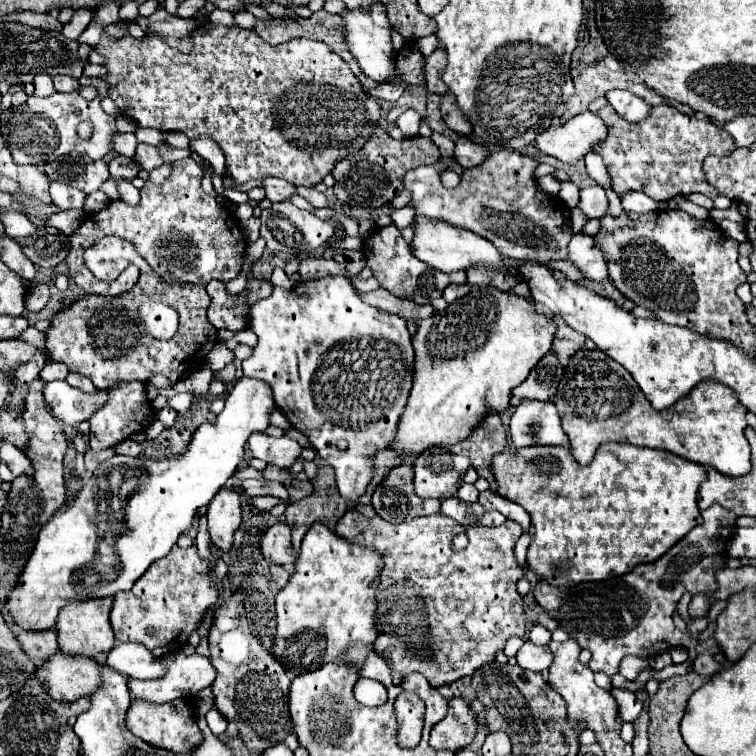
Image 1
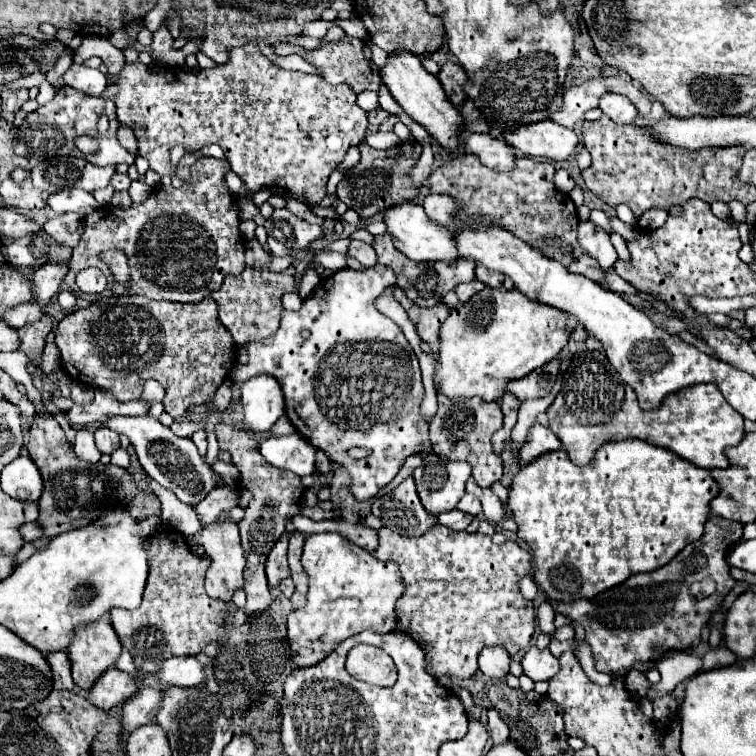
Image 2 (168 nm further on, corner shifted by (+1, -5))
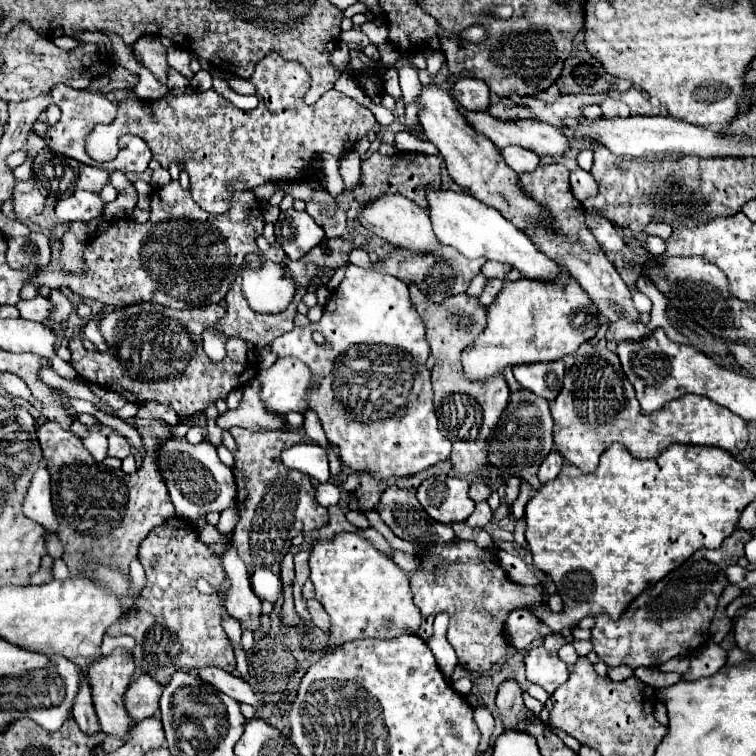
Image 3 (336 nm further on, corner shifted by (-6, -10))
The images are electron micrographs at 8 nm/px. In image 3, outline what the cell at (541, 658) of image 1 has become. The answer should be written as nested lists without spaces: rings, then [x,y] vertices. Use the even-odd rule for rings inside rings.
[[[532,648],[526,658],[526,678],[538,686],[542,686],[548,694],[552,694],[560,684],[568,680],[568,666],[558,658],[556,652],[548,652],[546,648]]]

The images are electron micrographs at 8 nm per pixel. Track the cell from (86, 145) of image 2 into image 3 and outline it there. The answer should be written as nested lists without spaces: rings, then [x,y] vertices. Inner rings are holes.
[[[276,52],[266,54],[256,64],[250,82],[256,86],[256,96],[260,98],[260,104],[256,110],[248,112],[236,108],[214,88],[192,94],[168,92],[164,98],[148,102],[138,96],[126,98],[118,102],[118,116],[112,124],[96,126],[86,136],[86,152],[90,158],[98,162],[110,162],[116,156],[120,136],[140,136],[150,146],[154,158],[160,162],[162,168],[170,168],[170,164],[174,162],[180,168],[180,172],[188,172],[190,192],[200,208],[204,208],[210,214],[220,214],[228,208],[226,184],[230,184],[236,190],[250,190],[266,182],[312,182],[316,178],[312,164],[318,156],[332,154],[338,160],[344,158],[348,152],[354,150],[354,146],[366,136],[366,132],[376,122],[374,114],[366,106],[358,104],[356,100],[338,90],[328,90],[318,98],[316,104],[308,106],[304,102],[304,96],[310,88],[310,76],[300,68],[300,64],[280,58],[276,56]]]

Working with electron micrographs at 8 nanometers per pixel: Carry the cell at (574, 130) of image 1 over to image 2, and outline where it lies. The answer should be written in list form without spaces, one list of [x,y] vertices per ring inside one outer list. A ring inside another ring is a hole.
[[[551,119],[529,123],[529,127],[517,127],[517,131],[509,131],[509,135],[505,135],[505,141],[523,155],[553,161],[569,159],[579,145],[579,137],[573,129],[567,129]]]

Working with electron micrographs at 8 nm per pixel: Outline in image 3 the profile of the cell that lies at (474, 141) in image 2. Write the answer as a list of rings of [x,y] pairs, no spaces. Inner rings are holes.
[[[506,146],[500,150],[504,162],[516,172],[516,174],[522,174],[522,172],[534,172],[538,162],[540,162],[540,156],[536,156],[534,152],[528,152],[520,146]]]

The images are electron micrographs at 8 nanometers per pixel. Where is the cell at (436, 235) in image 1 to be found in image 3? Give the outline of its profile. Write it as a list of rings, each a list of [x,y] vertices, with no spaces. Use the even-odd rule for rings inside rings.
[[[382,196],[382,200],[374,200],[372,204],[362,208],[360,222],[380,238],[408,250],[410,254],[432,254],[438,252],[442,246],[432,230],[428,212],[422,210],[418,204],[412,204],[412,200],[404,196]]]

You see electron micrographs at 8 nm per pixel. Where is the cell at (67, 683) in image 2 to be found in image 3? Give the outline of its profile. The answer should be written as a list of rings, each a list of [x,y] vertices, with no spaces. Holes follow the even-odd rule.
[[[80,670],[80,690],[78,690],[76,698],[74,698],[72,714],[74,714],[76,724],[84,732],[94,734],[94,732],[100,730],[100,724],[96,720],[96,712],[94,712],[94,706],[92,706],[92,700],[90,700],[90,686],[88,686],[88,680],[86,680],[82,670]]]

